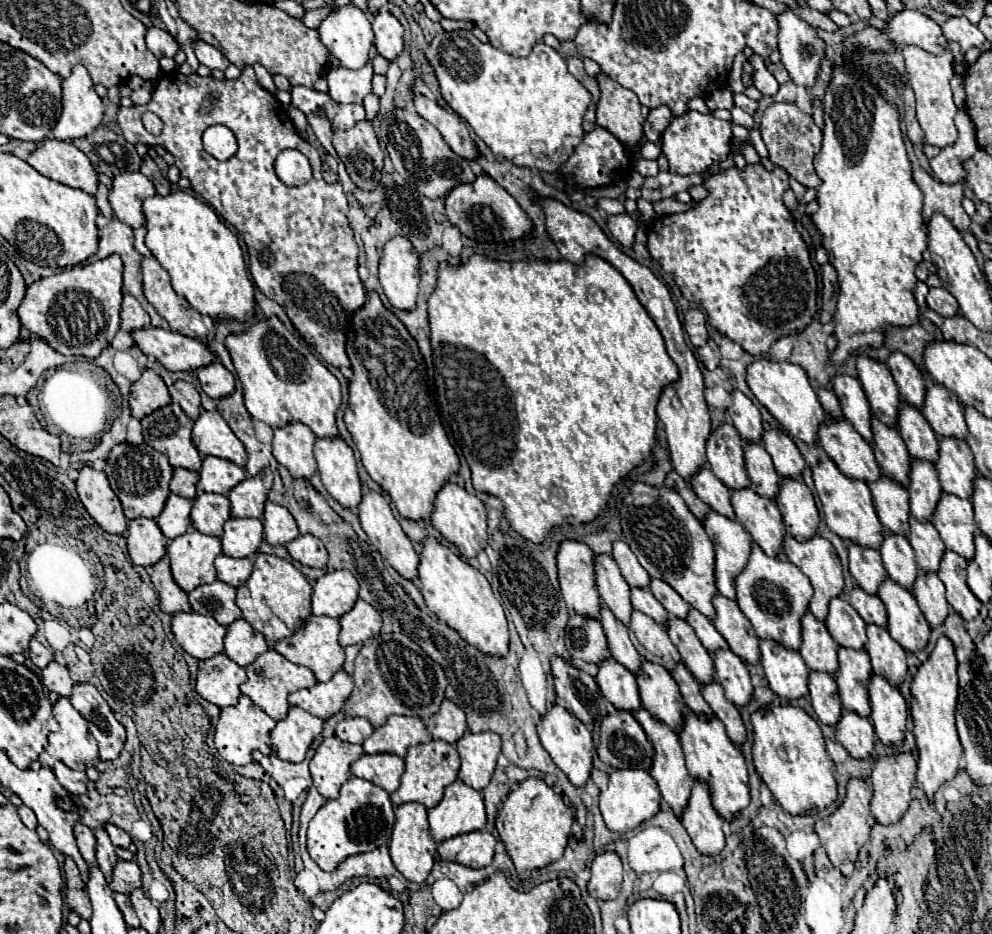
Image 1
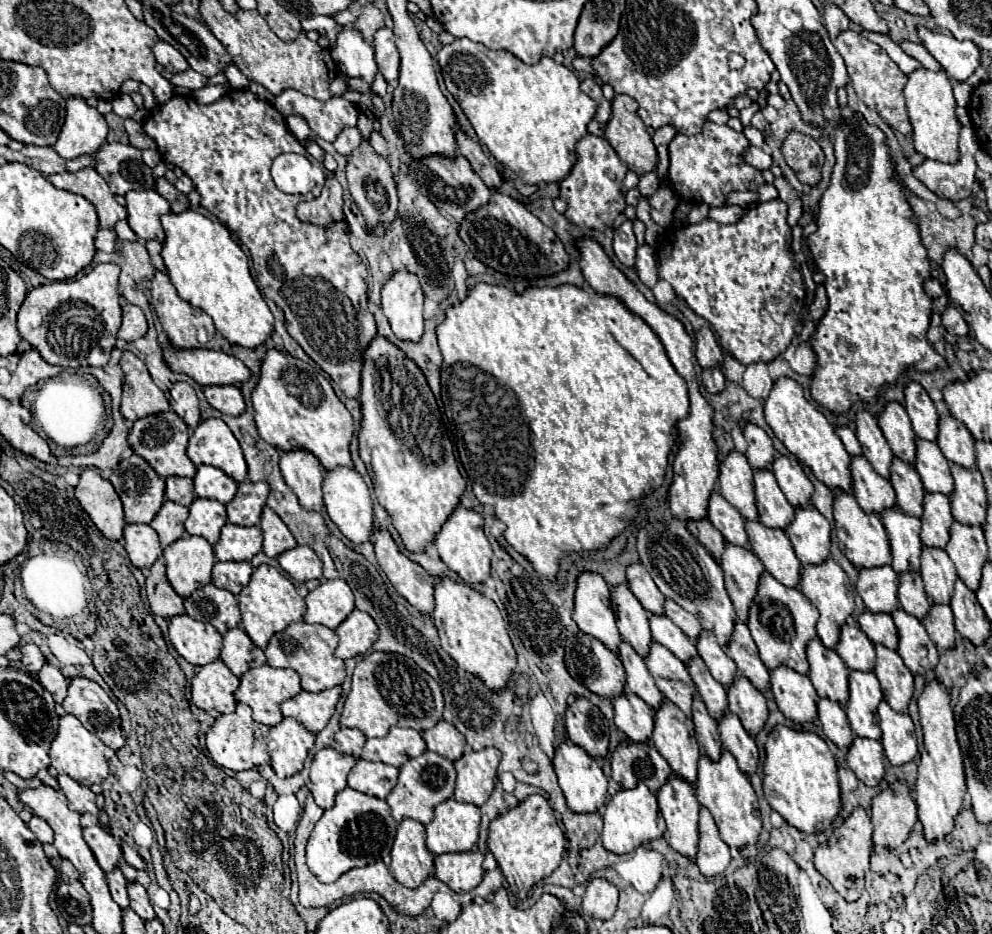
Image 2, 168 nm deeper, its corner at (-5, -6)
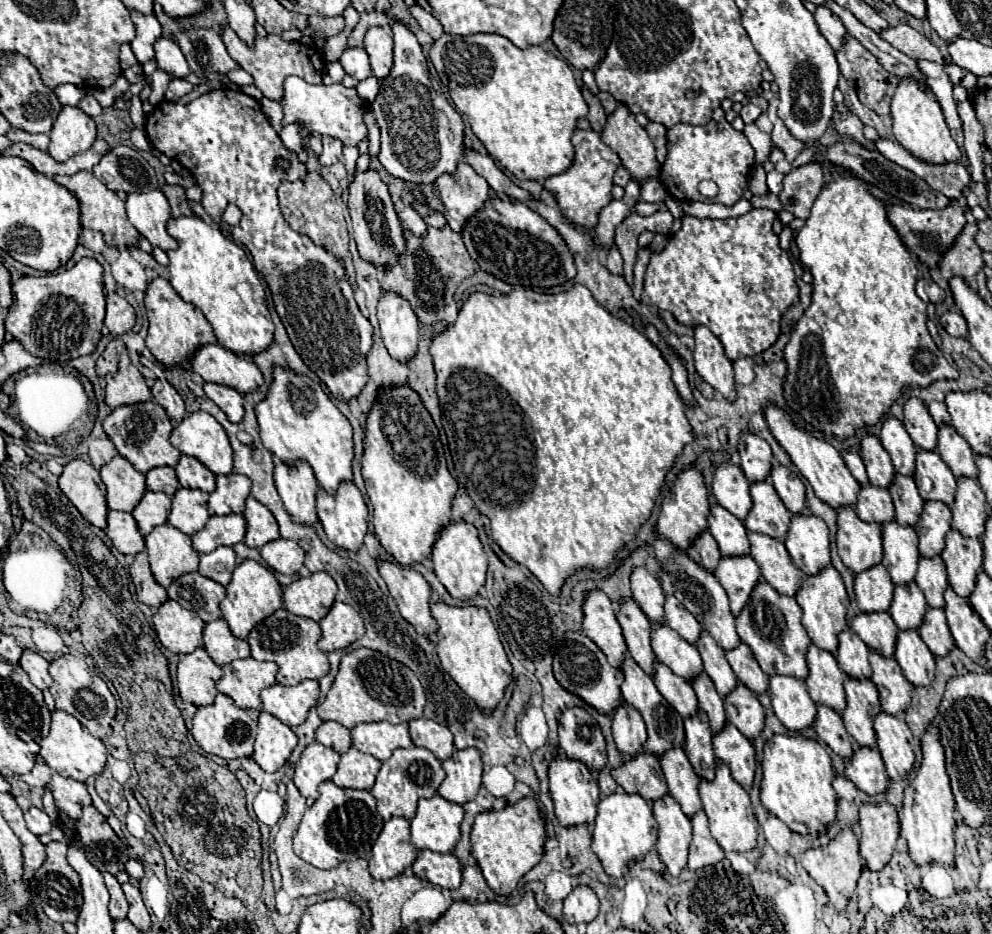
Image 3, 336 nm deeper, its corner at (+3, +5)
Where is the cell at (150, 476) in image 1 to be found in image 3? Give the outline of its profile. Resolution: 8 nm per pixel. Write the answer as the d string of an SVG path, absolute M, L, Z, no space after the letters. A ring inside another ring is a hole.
M115 456L101 468L101 478L107 486L107 506L109 510L131 512L141 496L145 494L145 474L137 472L129 460Z

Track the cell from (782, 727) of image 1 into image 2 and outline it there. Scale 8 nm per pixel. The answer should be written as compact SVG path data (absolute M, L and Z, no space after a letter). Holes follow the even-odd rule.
M777 727L773 735L769 735L767 745L765 745L767 757L763 765L763 791L765 799L775 809L789 825L803 833L819 833L825 831L837 813L841 811L841 793L839 793L839 779L837 779L837 761L833 759L827 743L815 735L815 733L803 733L803 731L793 731L789 727Z

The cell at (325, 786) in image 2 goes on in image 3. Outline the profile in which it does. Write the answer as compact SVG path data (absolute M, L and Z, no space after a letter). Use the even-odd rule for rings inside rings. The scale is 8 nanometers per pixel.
M311 742L303 750L301 760L295 766L293 782L299 788L299 792L305 796L309 806L319 796L317 786L333 778L333 774L337 772L337 764L339 764L339 754L333 748L327 748L319 742Z

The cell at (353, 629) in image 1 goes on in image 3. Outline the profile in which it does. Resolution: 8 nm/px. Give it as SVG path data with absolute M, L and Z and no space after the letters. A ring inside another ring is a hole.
M335 602L319 626L323 630L319 648L325 652L343 650L365 634L365 622L361 620L359 612L343 602Z

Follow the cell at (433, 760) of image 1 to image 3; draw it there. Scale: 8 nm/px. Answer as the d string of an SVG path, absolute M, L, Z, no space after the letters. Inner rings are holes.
M397 748L393 756L383 762L377 774L377 782L371 788L371 794L377 798L377 810L383 816L383 820L389 820L393 816L403 816L411 820L417 812L417 800L435 796L443 778L445 772L441 768L441 762L427 748Z

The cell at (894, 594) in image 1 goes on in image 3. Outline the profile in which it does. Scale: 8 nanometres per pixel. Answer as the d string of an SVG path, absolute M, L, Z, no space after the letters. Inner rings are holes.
M905 630L897 636L895 658L913 686L929 686L935 678L935 656L921 640L917 630Z

